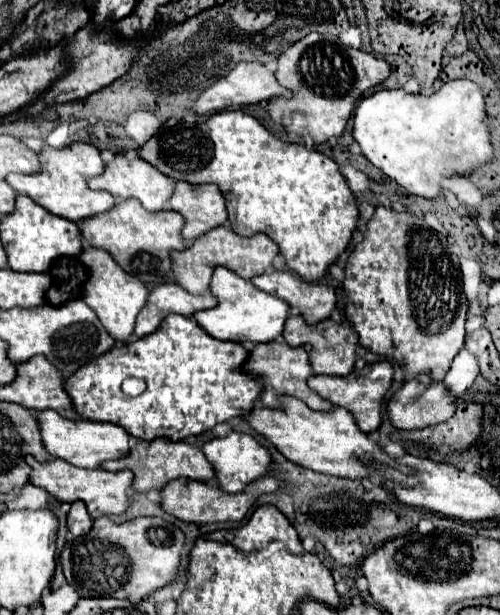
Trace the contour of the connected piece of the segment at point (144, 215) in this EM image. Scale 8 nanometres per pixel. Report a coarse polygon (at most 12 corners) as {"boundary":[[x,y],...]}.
{"boundary":[[139,201],[87,217],[87,245],[151,285],[173,279],[183,217]]}

